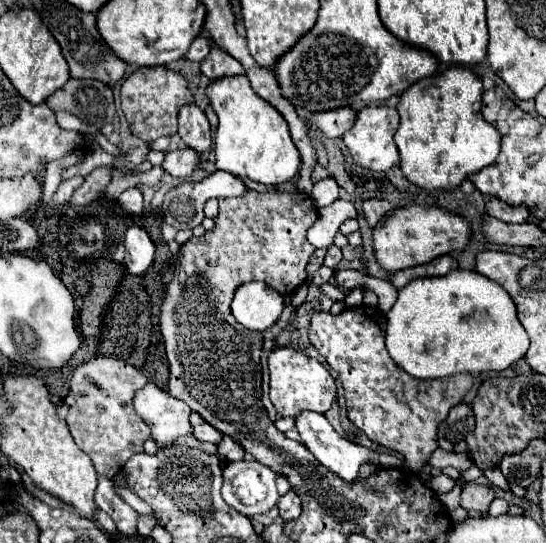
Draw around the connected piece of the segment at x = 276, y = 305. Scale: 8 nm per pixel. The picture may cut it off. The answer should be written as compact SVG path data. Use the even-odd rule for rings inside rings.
M250 281L238 287L232 299L232 315L252 331L266 331L284 311L284 297L262 281Z

